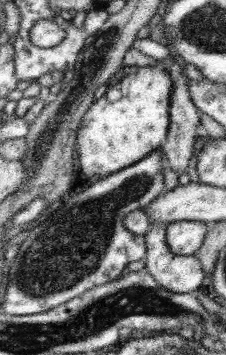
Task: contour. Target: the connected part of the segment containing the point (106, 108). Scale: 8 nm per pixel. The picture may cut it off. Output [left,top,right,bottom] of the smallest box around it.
[75,62,174,178]

